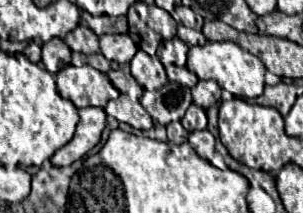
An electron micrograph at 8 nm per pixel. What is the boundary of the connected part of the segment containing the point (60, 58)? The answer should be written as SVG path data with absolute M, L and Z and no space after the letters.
M52 38L42 46L42 64L50 74L56 74L70 64L70 48L60 38Z

